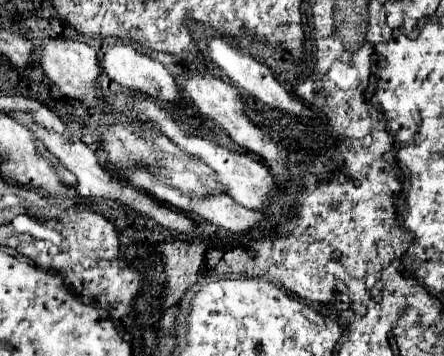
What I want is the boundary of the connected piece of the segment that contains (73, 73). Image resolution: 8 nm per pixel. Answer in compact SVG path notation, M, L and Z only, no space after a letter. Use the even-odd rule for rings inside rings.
M60 35L60 37L50 37L50 39L46 39L38 55L40 55L40 57L38 57L40 67L42 67L44 73L60 87L60 91L62 91L64 95L82 99L82 101L86 101L88 105L94 105L94 107L104 109L102 103L98 103L98 99L96 99L98 93L96 93L96 87L94 87L96 81L98 81L98 75L100 75L102 71L100 71L100 65L98 65L98 53L96 53L90 45L86 45L86 43L78 41L78 39L70 39L70 37Z

